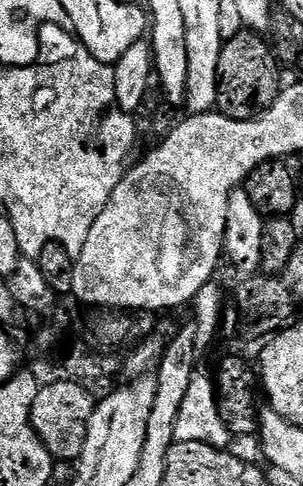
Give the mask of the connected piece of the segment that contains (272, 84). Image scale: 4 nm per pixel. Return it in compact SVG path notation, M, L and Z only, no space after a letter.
M241 31L224 43L218 55L216 109L235 121L253 121L273 105L282 92L281 66L269 42L259 32Z

